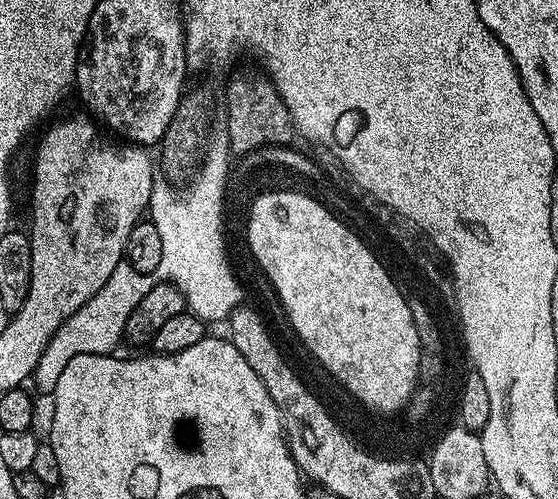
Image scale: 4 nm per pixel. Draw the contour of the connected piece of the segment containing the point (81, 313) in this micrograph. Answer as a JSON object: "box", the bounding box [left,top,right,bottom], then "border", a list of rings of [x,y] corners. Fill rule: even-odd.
{"box":[33,261,169,395],"border":[[[123,261],[116,267],[112,277],[108,279],[103,289],[87,303],[78,309],[69,319],[66,319],[55,337],[48,343],[47,349],[41,354],[39,365],[34,371],[33,383],[38,389],[51,395],[58,385],[63,371],[69,361],[81,355],[114,354],[117,345],[124,340],[126,323],[131,313],[139,303],[151,293],[157,284],[168,283],[169,274],[163,266],[157,267],[153,274],[139,273],[130,263]]]}

